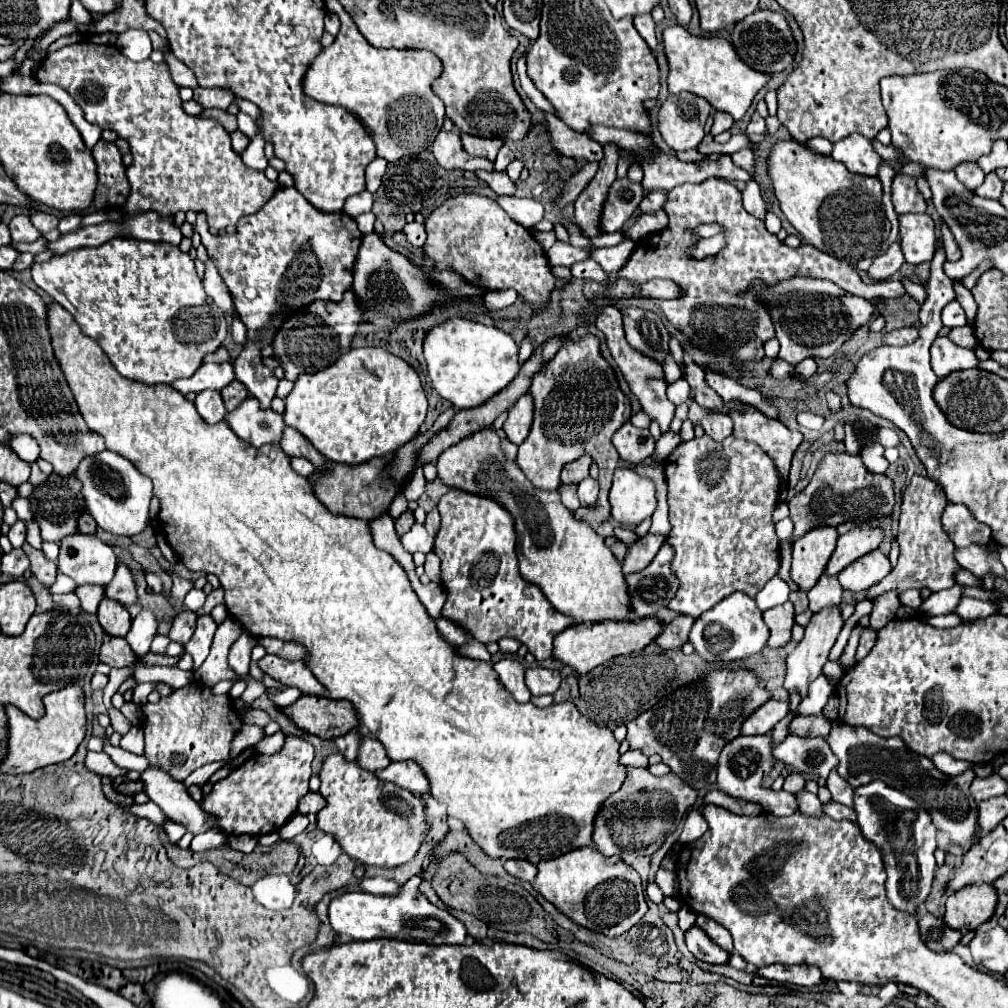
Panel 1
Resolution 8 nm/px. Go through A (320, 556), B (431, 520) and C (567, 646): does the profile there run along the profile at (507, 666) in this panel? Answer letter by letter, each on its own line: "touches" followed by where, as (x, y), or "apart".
A: touches (506, 688)
B: apart
C: apart

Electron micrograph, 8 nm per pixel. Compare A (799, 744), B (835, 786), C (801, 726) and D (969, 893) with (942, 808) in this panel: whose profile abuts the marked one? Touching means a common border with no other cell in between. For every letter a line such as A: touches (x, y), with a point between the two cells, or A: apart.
A: touches (832, 752)
B: touches (843, 778)
C: touches (829, 730)
D: apart

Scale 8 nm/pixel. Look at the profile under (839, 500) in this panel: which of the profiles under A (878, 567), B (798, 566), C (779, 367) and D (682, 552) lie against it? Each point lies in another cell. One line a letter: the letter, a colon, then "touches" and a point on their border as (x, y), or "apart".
A: apart
B: touches (792, 547)
C: apart
D: touches (779, 558)

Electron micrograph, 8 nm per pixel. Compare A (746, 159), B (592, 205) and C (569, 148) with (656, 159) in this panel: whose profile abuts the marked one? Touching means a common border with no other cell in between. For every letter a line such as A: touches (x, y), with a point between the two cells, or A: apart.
A: touches (740, 166)
B: touches (613, 142)
C: touches (593, 139)

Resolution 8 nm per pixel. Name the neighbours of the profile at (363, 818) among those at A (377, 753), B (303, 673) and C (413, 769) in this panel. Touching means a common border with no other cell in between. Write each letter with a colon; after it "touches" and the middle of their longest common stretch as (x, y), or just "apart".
A: touches (362, 767)
B: apart
C: touches (397, 785)

